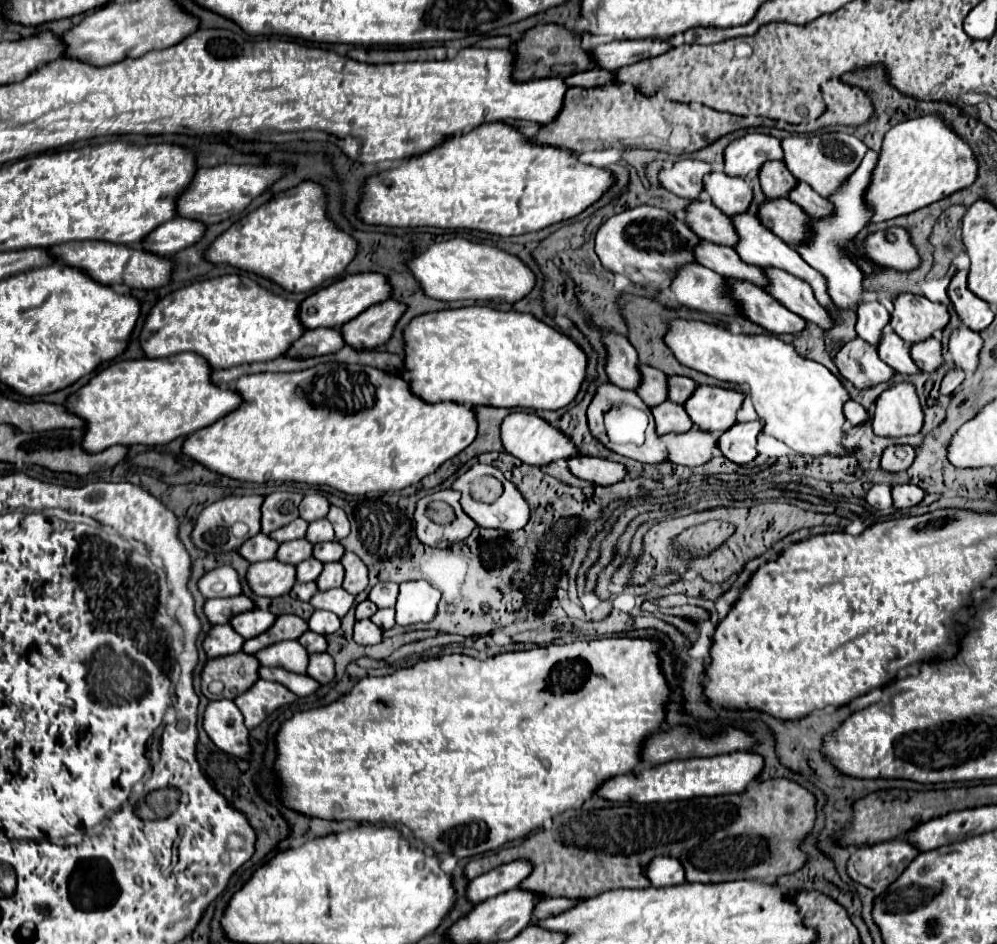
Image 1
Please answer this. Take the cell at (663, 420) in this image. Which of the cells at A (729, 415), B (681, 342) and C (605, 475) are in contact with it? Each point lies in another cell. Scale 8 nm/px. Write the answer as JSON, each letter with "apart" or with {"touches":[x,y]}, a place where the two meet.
{"A":{"touches":[689,415]},"B":"apart","C":"apart"}

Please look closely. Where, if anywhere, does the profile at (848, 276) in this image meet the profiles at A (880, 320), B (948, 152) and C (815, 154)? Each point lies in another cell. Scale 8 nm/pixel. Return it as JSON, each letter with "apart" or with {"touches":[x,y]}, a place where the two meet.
{"A":{"touches":[859,304]},"B":{"touches":[868,186]},"C":{"touches":[851,175]}}

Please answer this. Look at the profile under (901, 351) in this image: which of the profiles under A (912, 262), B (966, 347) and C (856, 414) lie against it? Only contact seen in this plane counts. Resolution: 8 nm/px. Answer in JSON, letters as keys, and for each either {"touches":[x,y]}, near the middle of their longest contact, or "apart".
{"A":"apart","B":"apart","C":"apart"}

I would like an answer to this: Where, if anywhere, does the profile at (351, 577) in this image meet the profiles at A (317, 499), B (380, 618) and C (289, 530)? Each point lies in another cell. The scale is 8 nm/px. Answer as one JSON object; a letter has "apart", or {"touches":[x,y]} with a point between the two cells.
{"A":"apart","B":"apart","C":"apart"}

